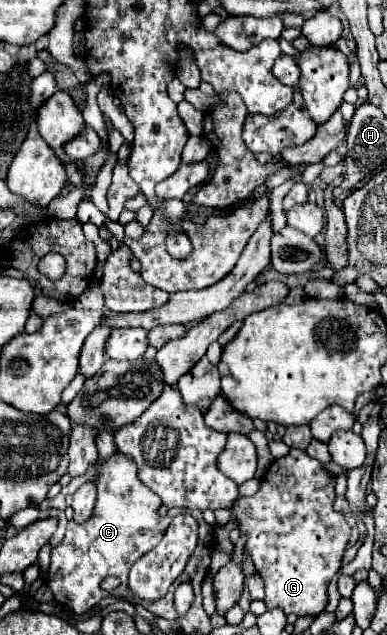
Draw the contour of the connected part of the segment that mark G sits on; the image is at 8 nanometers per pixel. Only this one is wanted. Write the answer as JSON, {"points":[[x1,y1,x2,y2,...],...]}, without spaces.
{"points":[[291,449,287,457,271,463,265,473,259,491,253,497,239,497,233,505,233,515,239,521,241,533,247,535,245,549,251,553,257,573,265,581,265,605,267,609,283,609,285,615,295,613,299,617,319,615,327,601,327,587,335,573,341,569,341,559,349,543,351,527,347,519,333,511,335,501,335,477,329,475,319,461,309,457,301,449]]}

